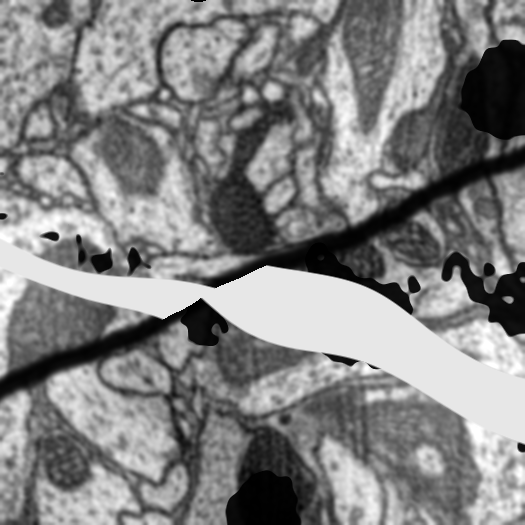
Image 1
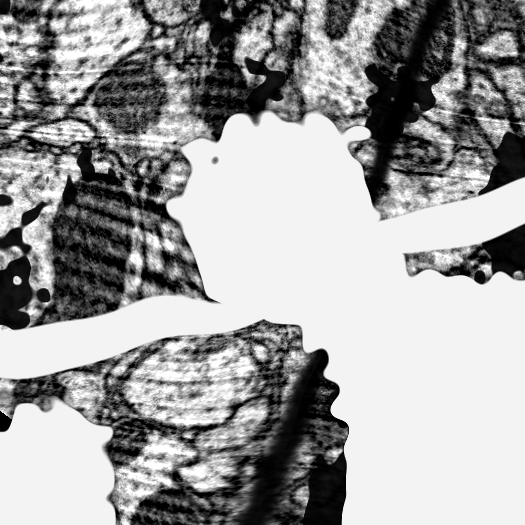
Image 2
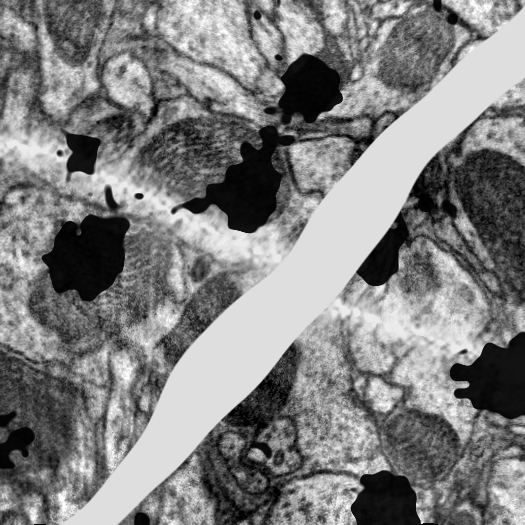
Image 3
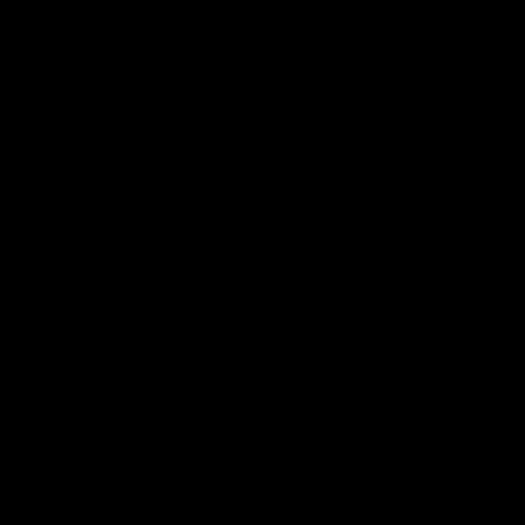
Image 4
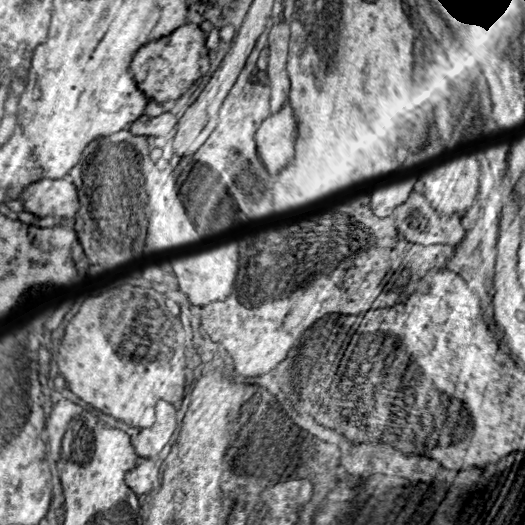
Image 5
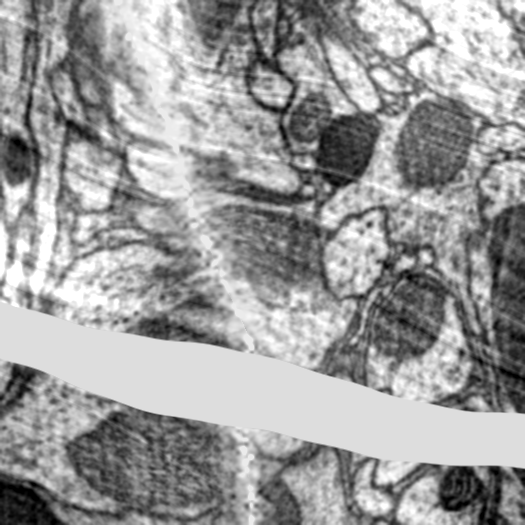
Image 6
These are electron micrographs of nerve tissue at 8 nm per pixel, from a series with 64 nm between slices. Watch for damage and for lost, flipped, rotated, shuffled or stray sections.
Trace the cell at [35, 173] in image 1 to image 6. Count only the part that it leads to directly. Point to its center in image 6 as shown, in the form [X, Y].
[511, 138]

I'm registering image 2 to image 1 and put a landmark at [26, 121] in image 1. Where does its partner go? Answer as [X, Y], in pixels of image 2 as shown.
[19, 103]

